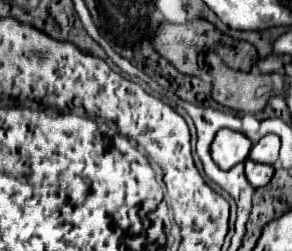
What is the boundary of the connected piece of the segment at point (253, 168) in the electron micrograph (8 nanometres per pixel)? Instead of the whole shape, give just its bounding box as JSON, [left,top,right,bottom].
[244,159,274,187]

